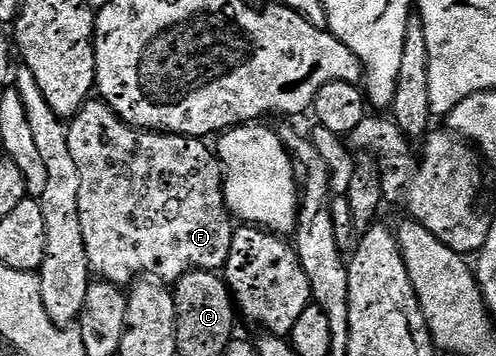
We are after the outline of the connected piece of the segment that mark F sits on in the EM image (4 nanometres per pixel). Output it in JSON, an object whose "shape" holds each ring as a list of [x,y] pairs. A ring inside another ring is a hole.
{"shape":[[[89,99],[75,117],[66,125],[70,155],[74,155],[74,163],[78,166],[78,223],[82,223],[82,243],[86,243],[86,259],[89,270],[97,278],[109,281],[121,287],[128,287],[137,279],[151,275],[165,283],[174,283],[191,269],[223,270],[230,255],[230,243],[234,232],[234,218],[228,212],[228,204],[224,202],[224,169],[220,166],[220,158],[211,148],[208,149],[199,137],[182,137],[178,133],[149,131],[136,129],[128,125],[117,115],[105,101]]]}

